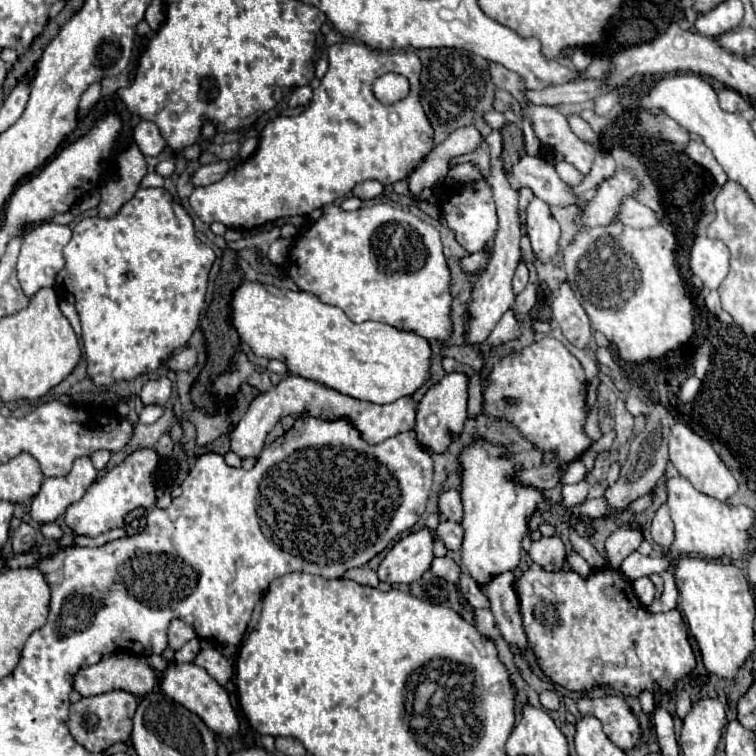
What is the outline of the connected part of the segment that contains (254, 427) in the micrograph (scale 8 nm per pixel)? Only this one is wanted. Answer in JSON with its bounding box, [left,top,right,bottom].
[231,376,415,458]

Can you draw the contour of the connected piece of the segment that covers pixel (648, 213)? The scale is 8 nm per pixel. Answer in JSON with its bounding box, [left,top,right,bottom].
[617,198,657,228]

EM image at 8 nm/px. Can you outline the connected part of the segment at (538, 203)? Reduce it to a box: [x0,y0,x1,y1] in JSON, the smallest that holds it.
[525,198,559,262]

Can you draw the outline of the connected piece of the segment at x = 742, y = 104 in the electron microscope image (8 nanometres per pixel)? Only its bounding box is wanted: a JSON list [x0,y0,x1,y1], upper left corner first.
[719,88,751,112]

